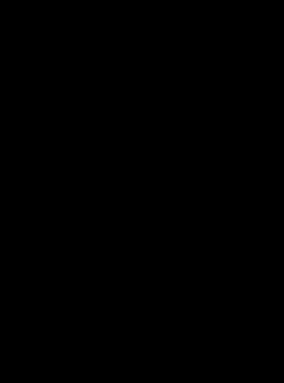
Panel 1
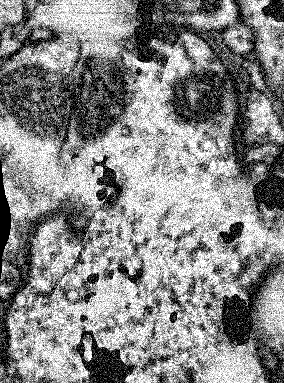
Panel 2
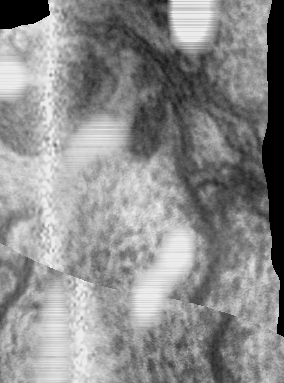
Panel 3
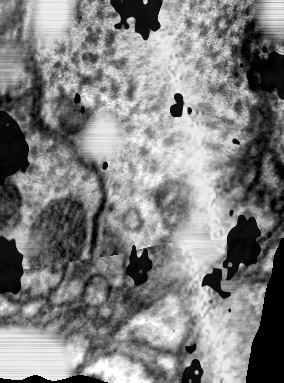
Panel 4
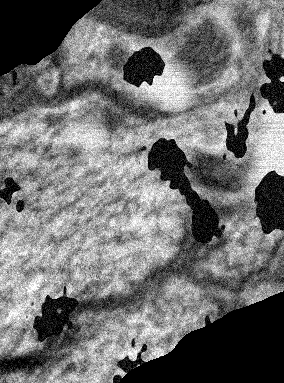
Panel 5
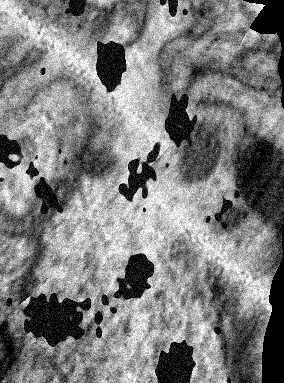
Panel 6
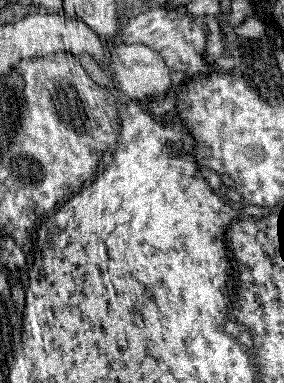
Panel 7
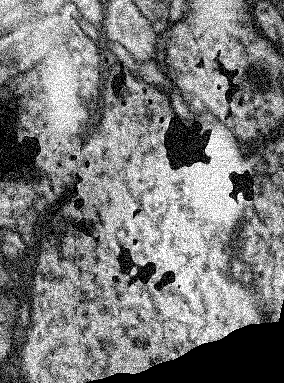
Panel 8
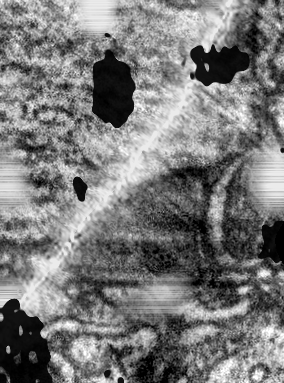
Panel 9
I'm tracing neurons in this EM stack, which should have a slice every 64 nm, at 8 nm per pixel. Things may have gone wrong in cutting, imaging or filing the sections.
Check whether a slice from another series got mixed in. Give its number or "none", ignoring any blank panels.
9

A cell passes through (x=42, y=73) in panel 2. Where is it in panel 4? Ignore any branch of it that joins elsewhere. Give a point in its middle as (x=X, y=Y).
(x=56, y=240)

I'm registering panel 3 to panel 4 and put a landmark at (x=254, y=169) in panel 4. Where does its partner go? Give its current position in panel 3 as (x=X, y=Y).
(x=204, y=202)

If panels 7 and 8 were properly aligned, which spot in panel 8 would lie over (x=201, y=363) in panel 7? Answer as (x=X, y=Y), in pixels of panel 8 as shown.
(x=210, y=304)

